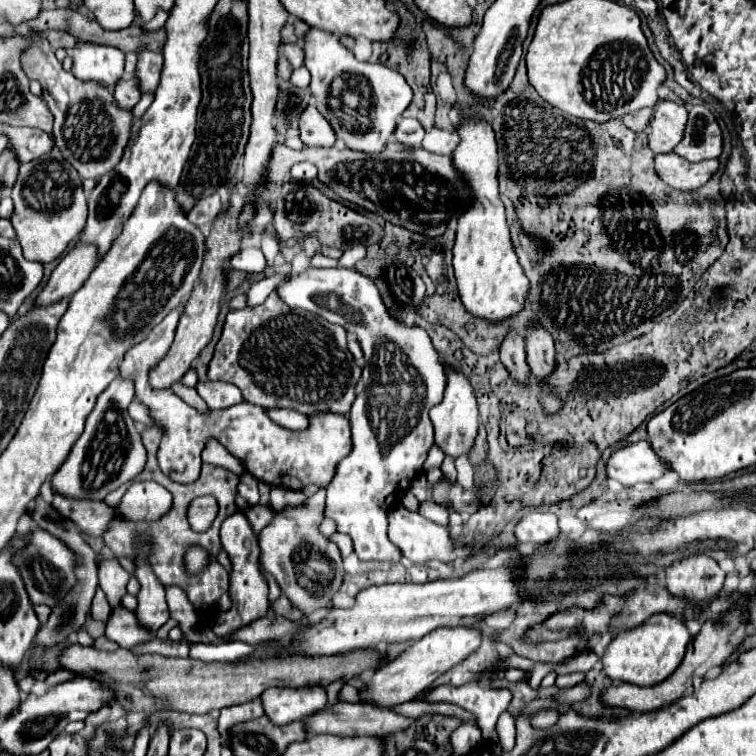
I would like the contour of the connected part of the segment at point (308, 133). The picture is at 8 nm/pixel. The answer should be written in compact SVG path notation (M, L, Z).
M309 104L307 110L301 114L301 140L307 146L333 146L335 144L335 132L329 126L329 122L317 112L315 104Z

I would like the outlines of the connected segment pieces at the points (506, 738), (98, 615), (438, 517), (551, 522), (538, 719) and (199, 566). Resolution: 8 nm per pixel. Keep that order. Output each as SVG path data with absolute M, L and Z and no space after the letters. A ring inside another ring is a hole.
M503 712L498 718L496 731L499 743L504 751L512 750L516 737L515 717L509 712Z
M97 587L93 598L93 608L91 608L91 618L93 618L93 620L103 620L103 622L107 622L109 614L111 614L111 608L109 608L109 604L107 604L107 598L105 598L105 594L101 592L101 588Z
M425 500L425 502L419 504L419 514L423 518L429 518L429 520L437 522L437 524L443 524L443 526L449 524L449 520L447 520L449 518L449 510L445 510L445 506L435 504L431 500Z
M527 514L523 516L517 526L515 526L515 538L519 542L549 542L559 536L559 526L557 526L557 516L555 514Z
M547 710L547 712L541 712L541 714L535 714L533 718L531 718L531 722L533 722L533 726L539 726L539 728L547 728L547 726L553 726L555 722L557 722L557 714L553 712L553 710Z
M191 546L189 550L185 550L183 564L189 574L199 574L209 564L209 554L205 554L205 550L201 550L201 546Z

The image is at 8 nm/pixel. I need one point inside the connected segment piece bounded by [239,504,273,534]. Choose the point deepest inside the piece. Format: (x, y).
(259, 516)

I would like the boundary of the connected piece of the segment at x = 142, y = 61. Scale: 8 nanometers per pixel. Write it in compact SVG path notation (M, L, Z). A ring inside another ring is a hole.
M139 50L135 76L139 80L139 90L143 94L157 90L159 78L161 78L161 68L163 68L163 56L159 52Z

